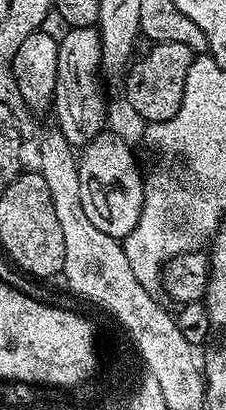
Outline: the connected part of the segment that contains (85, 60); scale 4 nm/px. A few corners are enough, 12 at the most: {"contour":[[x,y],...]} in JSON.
{"contour":[[97,28],[60,41],[53,120],[73,147],[103,132],[98,93],[66,93],[66,69],[90,77],[102,65]]}

